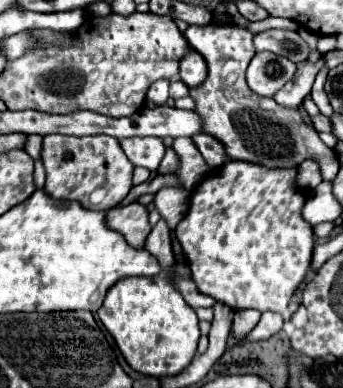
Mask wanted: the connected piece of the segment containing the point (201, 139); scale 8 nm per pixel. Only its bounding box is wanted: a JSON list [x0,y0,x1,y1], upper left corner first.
[192,134,228,168]

